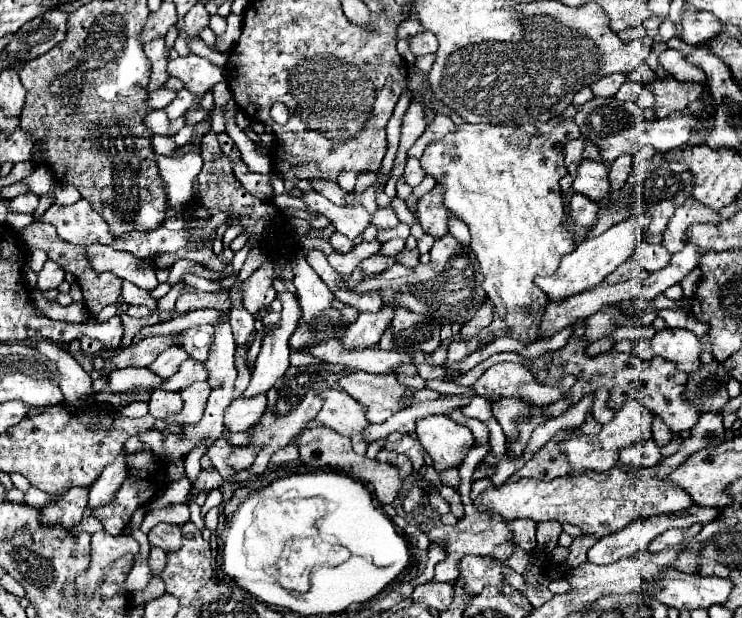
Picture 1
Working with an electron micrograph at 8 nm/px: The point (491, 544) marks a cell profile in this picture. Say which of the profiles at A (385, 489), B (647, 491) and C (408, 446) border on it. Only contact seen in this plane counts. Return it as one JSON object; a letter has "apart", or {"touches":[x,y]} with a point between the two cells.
{"A":"apart","B":{"touches":[487,513]},"C":"apart"}

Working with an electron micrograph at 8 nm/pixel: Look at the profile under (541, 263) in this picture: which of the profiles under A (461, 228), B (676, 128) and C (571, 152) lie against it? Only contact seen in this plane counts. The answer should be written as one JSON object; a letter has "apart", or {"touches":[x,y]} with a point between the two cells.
{"A":{"touches":[464,223]},"B":{"touches":[576,123]},"C":{"touches":[564,147]}}

